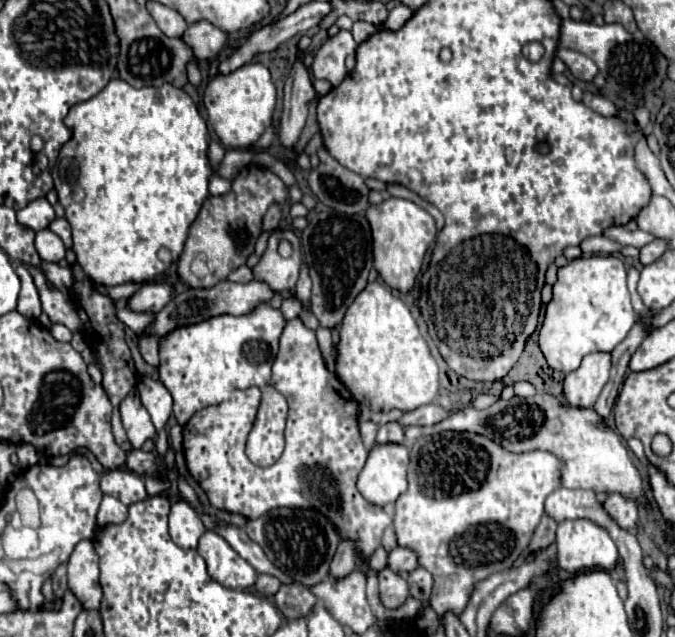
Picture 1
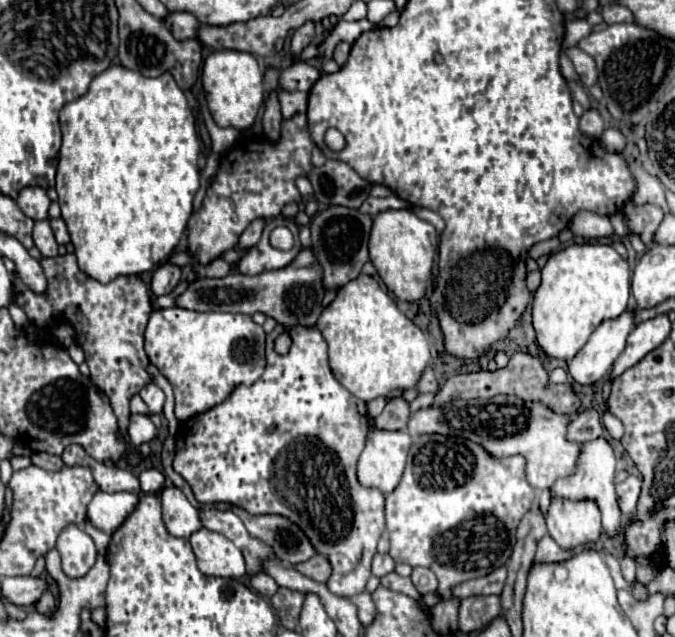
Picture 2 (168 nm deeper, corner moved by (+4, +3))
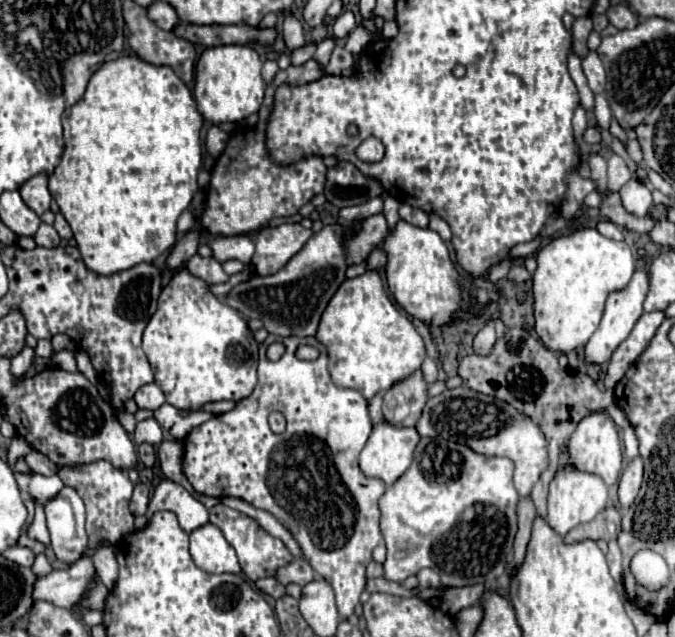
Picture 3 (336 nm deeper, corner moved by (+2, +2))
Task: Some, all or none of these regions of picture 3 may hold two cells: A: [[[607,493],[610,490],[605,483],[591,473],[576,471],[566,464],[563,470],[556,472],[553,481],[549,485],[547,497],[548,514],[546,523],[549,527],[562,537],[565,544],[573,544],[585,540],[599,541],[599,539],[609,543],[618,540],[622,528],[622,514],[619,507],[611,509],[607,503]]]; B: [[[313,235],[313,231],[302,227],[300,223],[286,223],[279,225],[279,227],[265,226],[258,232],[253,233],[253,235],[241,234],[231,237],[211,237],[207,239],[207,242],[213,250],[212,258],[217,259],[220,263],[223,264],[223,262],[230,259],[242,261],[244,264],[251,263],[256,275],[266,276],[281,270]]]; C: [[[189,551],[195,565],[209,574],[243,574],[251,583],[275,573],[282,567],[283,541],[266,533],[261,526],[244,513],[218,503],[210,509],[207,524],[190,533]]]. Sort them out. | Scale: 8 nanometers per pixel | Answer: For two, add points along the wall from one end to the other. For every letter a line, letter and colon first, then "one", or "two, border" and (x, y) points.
A: two, border (609, 506), (602, 509), (590, 520), (572, 528), (562, 538)
B: two, border (253, 235), (255, 247), (251, 262)
C: two, border (209, 522), (212, 522), (220, 530), (234, 550), (241, 572)

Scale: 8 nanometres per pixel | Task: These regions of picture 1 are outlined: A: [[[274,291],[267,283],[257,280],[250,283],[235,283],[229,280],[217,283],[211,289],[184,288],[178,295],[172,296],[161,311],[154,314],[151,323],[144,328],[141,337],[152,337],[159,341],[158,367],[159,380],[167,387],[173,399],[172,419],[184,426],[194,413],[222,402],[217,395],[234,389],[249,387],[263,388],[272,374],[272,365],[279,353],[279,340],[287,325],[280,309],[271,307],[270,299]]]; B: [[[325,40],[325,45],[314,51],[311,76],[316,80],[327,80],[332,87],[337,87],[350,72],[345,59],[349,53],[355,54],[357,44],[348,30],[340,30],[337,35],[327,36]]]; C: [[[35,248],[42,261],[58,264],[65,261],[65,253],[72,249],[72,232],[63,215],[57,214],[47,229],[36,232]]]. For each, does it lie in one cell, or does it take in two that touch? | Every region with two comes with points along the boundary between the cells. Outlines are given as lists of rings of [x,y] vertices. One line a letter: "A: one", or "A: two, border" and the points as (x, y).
A: two, border (268, 302), (259, 302), (245, 314), (216, 314), (200, 322), (181, 326), (159, 341)
B: one
C: two, border (48, 229), (52, 230), (59, 237), (67, 249)

